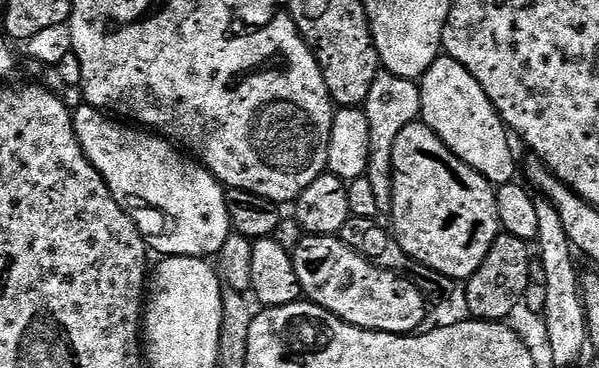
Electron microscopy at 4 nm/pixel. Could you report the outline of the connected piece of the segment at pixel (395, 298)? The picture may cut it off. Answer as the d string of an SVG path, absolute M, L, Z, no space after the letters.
M306 235L299 247L291 252L302 294L313 304L333 313L340 321L360 329L406 335L418 332L426 324L427 302L419 290L411 287L411 283L402 277L383 271L350 251L336 236Z

